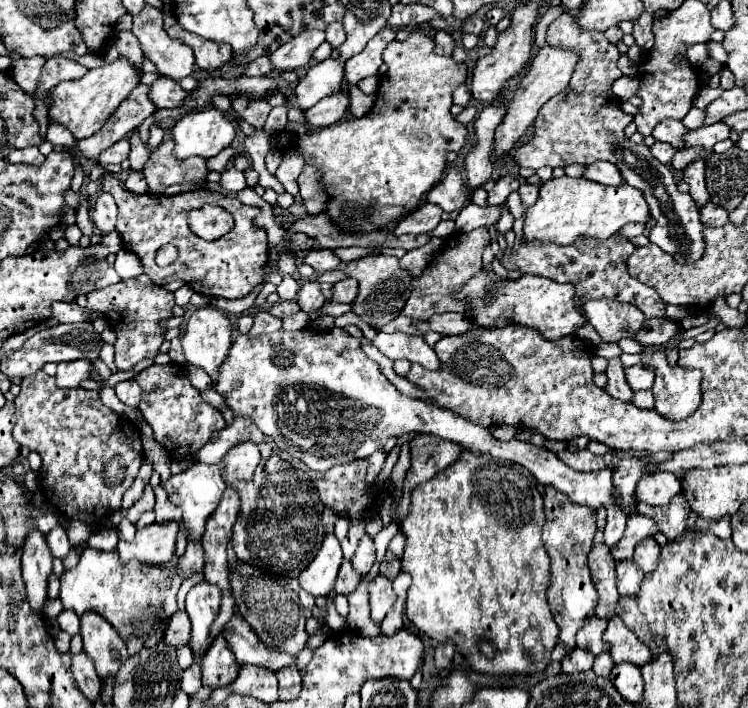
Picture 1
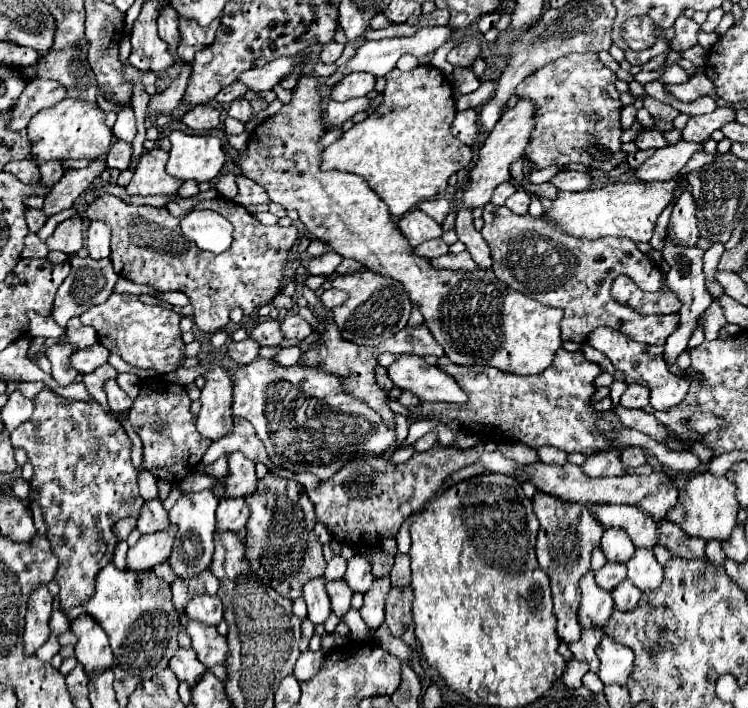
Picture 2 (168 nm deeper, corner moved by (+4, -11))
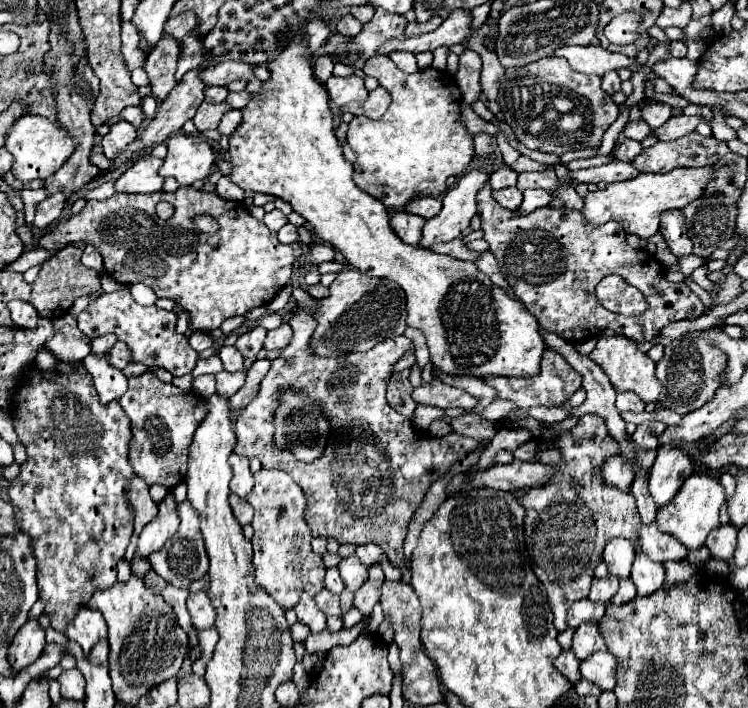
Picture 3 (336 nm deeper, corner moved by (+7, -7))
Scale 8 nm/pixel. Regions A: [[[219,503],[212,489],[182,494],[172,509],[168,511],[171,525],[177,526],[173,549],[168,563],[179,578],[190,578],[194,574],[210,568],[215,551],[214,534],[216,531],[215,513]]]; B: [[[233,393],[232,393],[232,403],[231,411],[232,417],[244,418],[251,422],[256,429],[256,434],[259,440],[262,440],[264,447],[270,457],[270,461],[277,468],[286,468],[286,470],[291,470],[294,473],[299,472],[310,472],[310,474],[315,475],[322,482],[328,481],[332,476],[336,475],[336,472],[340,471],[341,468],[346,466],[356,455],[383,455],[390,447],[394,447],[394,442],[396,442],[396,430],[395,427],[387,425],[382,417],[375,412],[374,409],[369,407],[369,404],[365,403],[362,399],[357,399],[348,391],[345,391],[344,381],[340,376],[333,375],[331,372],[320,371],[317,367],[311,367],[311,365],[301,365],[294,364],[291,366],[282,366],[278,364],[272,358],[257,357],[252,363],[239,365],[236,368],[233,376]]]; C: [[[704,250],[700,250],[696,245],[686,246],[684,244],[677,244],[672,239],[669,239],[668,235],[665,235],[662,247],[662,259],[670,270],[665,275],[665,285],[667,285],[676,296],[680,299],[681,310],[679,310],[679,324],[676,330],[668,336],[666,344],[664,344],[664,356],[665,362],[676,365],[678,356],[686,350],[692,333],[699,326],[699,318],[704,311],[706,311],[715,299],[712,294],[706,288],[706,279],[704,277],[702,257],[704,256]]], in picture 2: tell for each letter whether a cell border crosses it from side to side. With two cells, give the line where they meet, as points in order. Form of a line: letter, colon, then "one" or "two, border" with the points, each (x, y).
A: one
B: one
C: one

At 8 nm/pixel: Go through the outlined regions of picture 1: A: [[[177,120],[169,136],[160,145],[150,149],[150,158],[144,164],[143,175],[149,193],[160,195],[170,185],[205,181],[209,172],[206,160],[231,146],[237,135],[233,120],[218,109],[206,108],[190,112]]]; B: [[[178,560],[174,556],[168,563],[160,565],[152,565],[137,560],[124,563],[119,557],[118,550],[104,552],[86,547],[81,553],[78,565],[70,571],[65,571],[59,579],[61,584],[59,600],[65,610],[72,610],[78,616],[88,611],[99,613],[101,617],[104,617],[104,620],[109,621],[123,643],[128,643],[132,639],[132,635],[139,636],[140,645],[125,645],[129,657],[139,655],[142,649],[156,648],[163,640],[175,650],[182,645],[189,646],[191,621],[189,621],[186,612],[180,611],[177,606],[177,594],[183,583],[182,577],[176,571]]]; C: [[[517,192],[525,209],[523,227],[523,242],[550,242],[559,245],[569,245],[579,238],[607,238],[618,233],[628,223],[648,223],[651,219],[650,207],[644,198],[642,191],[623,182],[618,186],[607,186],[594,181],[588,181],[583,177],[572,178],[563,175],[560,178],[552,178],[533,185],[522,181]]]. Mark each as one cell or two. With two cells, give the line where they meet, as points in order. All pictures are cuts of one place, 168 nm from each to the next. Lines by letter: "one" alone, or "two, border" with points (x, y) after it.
A: two, border (168, 136), (174, 144), (172, 153), (178, 159), (183, 160), (194, 155), (205, 160)
B: two, border (178, 609), (170, 618), (162, 637), (163, 639)
C: two, border (539, 185), (537, 198), (526, 208)

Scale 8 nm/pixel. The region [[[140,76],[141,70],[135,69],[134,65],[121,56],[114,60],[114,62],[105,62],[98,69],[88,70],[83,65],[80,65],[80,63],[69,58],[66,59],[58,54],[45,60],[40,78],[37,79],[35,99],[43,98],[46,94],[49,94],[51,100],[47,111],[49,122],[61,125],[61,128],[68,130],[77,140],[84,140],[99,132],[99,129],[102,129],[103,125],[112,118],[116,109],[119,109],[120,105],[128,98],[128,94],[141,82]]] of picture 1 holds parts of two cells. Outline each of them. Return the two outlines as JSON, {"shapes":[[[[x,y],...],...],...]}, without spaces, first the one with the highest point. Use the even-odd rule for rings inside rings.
{"shapes":[[[[60,54],[49,57],[44,62],[41,69],[40,78],[37,79],[37,87],[35,91],[35,99],[43,98],[49,91],[60,81],[77,80],[84,77],[89,70],[80,63],[66,59]]],[[[119,56],[114,62],[105,62],[98,69],[90,69],[81,79],[60,81],[59,85],[49,91],[49,122],[61,125],[77,140],[92,137],[112,118],[116,109],[128,98],[128,94],[141,82],[140,76],[141,70],[135,69],[128,60]]]]}

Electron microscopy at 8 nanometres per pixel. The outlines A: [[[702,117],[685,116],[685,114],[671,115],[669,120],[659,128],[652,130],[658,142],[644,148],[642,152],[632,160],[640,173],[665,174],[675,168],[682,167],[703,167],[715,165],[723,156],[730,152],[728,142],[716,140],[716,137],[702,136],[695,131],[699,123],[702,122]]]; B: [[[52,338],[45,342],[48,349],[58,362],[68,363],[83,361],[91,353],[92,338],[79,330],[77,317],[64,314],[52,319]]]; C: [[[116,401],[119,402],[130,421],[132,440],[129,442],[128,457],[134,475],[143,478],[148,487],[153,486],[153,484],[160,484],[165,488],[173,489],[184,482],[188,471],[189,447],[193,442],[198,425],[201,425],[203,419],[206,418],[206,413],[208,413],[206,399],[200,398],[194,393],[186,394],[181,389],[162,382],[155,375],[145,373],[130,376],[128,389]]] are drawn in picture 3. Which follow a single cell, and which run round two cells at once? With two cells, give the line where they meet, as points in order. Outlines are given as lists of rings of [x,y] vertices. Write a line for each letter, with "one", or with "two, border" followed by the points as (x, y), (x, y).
A: two, border (694, 131), (690, 131), (680, 138), (658, 141)
B: one
C: one

